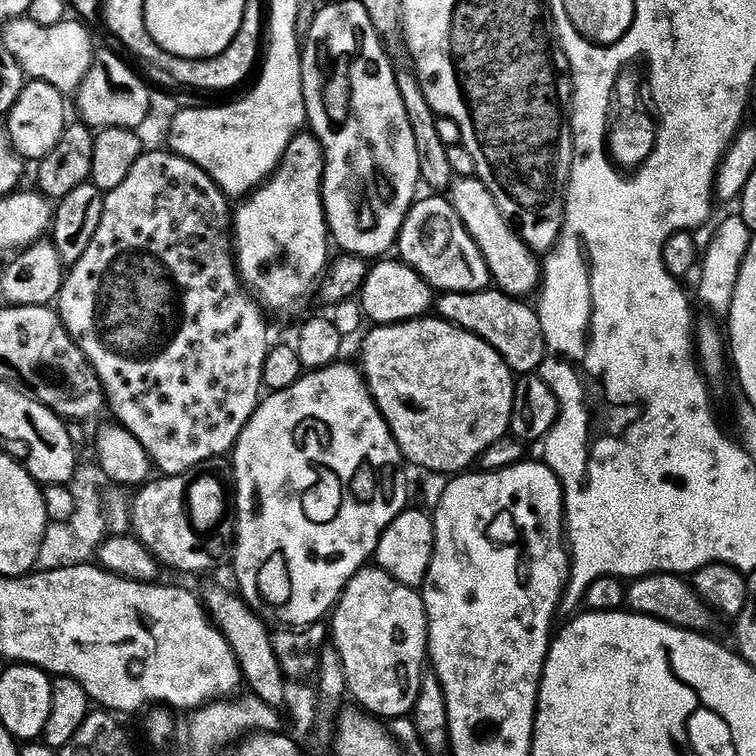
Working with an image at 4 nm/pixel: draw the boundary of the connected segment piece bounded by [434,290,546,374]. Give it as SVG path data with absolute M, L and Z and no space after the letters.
M499 290L445 292L435 301L434 308L439 319L482 338L482 342L489 344L508 363L513 373L532 372L535 368L537 371L546 359L545 325L540 324L539 314L523 299Z

